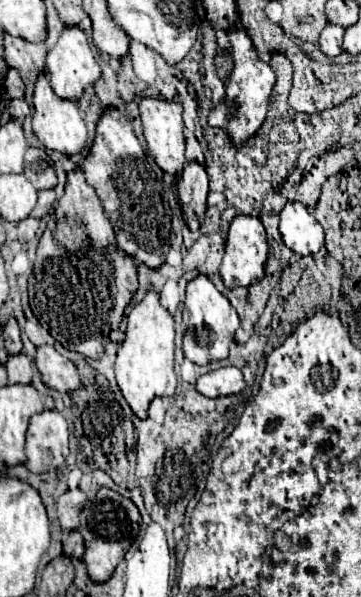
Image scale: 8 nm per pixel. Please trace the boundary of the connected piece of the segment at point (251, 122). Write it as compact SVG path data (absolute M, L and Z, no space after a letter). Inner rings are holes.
M240 25L232 27L228 31L228 39L232 45L232 57L234 57L234 71L230 79L226 81L226 99L218 109L212 109L208 115L208 123L212 127L224 127L226 133L232 137L236 145L242 145L242 141L248 141L254 137L256 129L266 119L268 111L268 97L274 87L274 71L268 63L260 61L256 55L256 47L248 35L248 31Z

